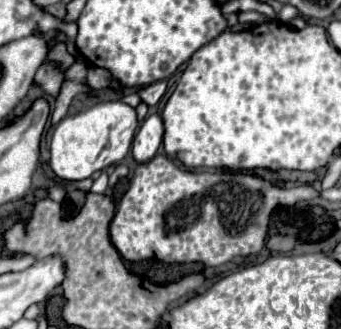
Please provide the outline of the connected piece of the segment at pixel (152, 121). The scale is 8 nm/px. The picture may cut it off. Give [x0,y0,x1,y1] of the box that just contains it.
[133,115,163,163]

